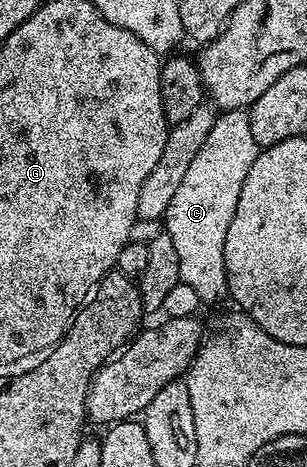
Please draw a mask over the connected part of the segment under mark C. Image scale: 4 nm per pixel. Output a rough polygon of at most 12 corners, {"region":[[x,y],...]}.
{"region":[[221,111],[166,209],[178,282],[227,297],[224,240],[259,149]]}

